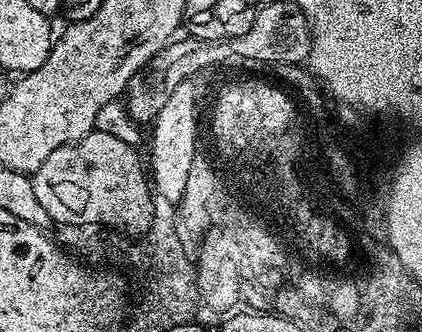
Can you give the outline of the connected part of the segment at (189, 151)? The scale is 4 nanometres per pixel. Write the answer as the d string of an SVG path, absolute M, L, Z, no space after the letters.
M187 79L171 92L170 99L151 124L151 146L147 164L156 194L171 202L179 203L184 196L192 164L197 161L197 98L199 86L194 79Z

